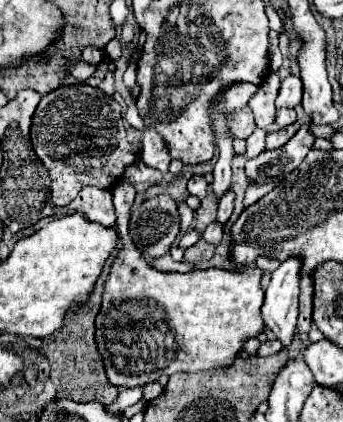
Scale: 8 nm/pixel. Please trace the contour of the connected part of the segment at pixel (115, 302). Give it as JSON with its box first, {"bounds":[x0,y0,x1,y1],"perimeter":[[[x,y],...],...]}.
{"bounds":[95,181,265,387],"perimeter":[[[120,181],[115,185],[112,196],[123,249],[119,251],[111,267],[111,275],[105,283],[103,305],[95,319],[97,347],[105,361],[109,381],[117,387],[143,387],[157,381],[161,375],[193,373],[201,369],[233,365],[235,357],[243,349],[243,343],[249,337],[257,337],[265,331],[265,323],[261,317],[263,271],[257,267],[249,267],[243,271],[227,271],[217,267],[193,269],[189,273],[157,271],[149,267],[149,263],[145,263],[145,259],[137,253],[129,234],[130,208],[136,197],[134,186]]]}

